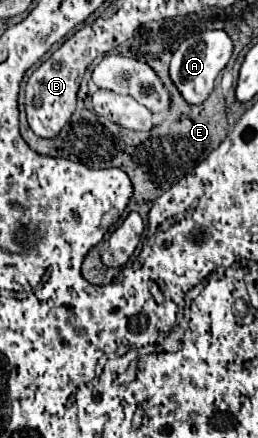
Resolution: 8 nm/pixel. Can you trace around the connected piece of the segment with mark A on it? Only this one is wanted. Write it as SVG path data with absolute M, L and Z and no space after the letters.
M205 30L201 34L187 38L185 42L181 42L181 46L173 54L169 74L171 74L171 80L175 82L175 86L181 90L185 102L201 104L207 100L207 96L213 90L215 78L227 66L231 54L233 54L233 42L225 30Z

